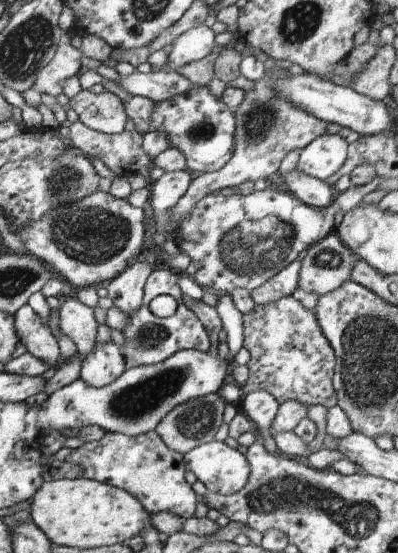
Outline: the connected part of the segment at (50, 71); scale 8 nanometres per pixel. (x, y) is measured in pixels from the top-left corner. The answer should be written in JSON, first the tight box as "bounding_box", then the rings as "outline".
{"bounding_box":[34,43,82,97],"outline":[[[59,43],[52,61],[37,74],[34,88],[40,93],[46,93],[52,97],[58,97],[64,87],[66,79],[77,75],[82,63],[82,52],[71,44]]]}

